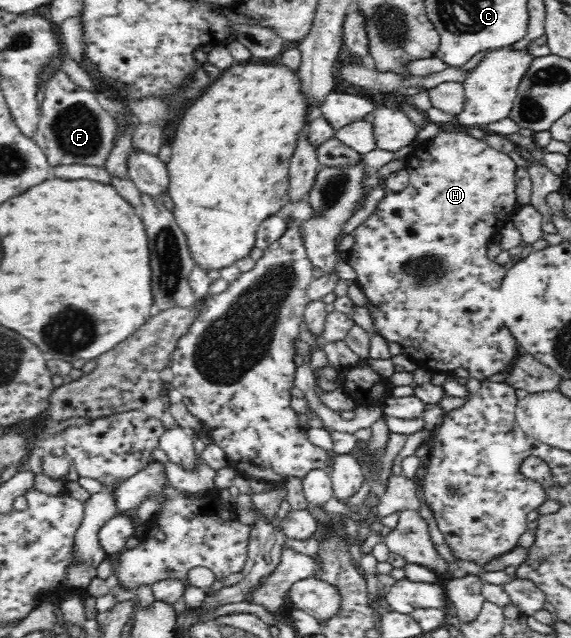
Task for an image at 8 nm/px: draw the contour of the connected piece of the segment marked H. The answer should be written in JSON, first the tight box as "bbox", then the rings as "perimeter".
{"bbox":[347,130,519,381],"perimeter":[[[440,130],[433,139],[421,143],[407,157],[405,165],[405,170],[408,172],[407,187],[399,193],[387,191],[375,211],[354,230],[356,244],[349,251],[347,263],[357,272],[357,284],[365,295],[369,314],[373,316],[379,333],[385,336],[389,343],[397,342],[398,345],[401,345],[402,353],[407,354],[423,370],[447,372],[463,368],[468,370],[471,378],[479,381],[486,380],[490,376],[505,372],[519,351],[518,343],[497,311],[501,303],[499,296],[507,265],[495,263],[487,258],[486,254],[490,242],[498,236],[500,229],[515,215],[515,207],[518,205],[515,195],[517,165],[509,154],[497,151],[485,143],[485,140],[474,138],[463,131]]]}

